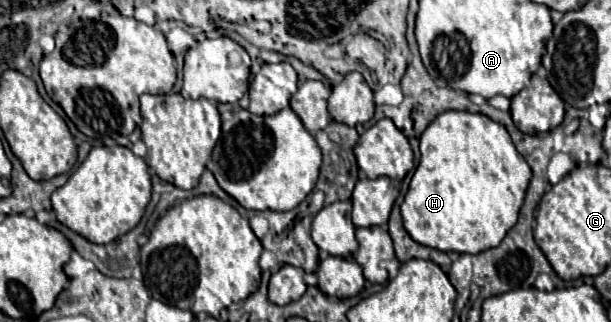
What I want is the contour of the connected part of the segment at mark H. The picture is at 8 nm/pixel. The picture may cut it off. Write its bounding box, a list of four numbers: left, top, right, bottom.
[400,111,532,255]

